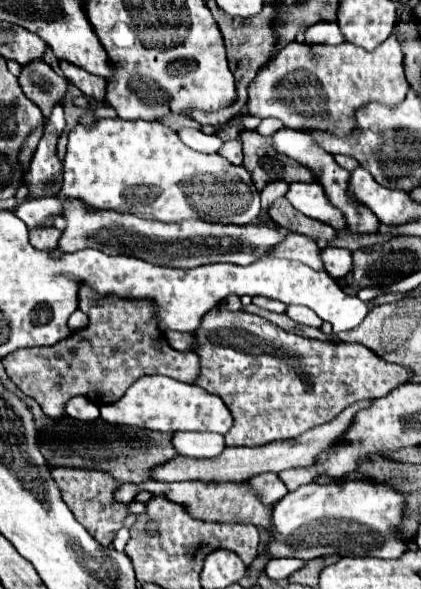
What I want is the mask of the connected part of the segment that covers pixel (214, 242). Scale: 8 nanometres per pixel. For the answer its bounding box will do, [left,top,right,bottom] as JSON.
[59,199,283,267]

